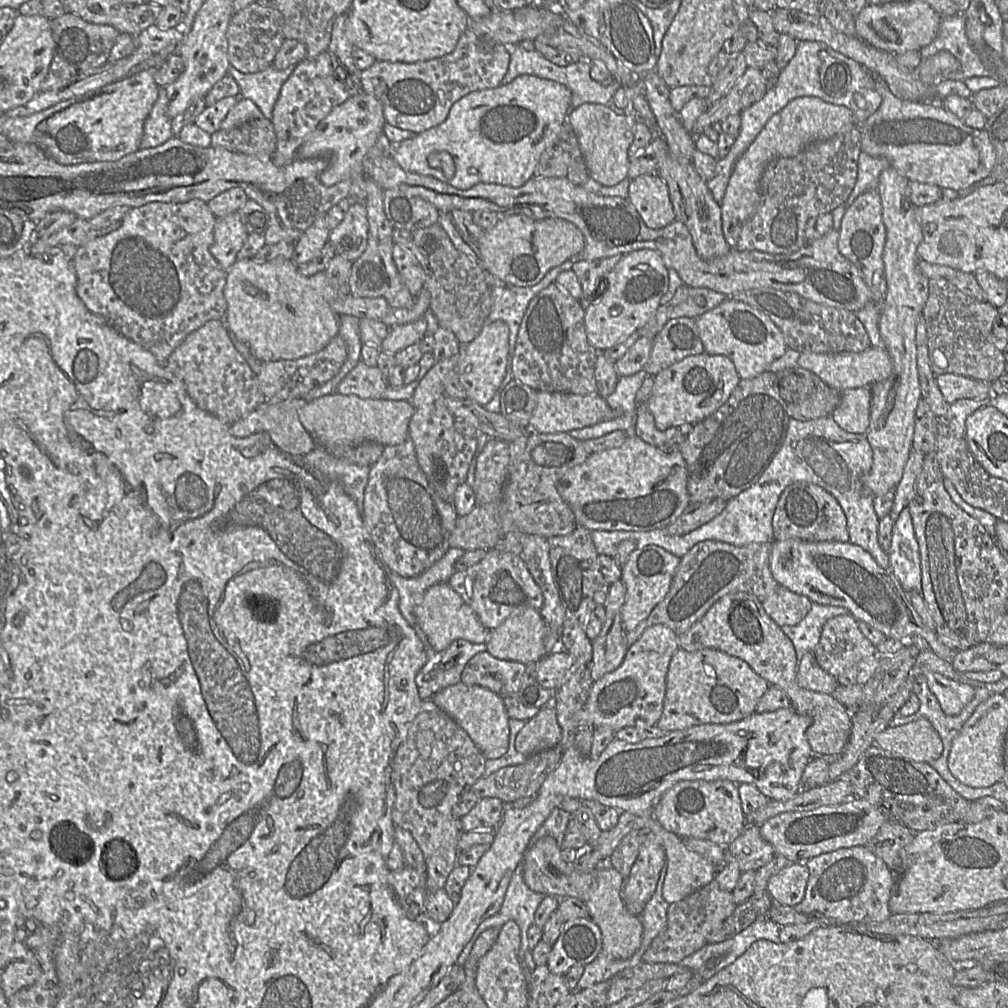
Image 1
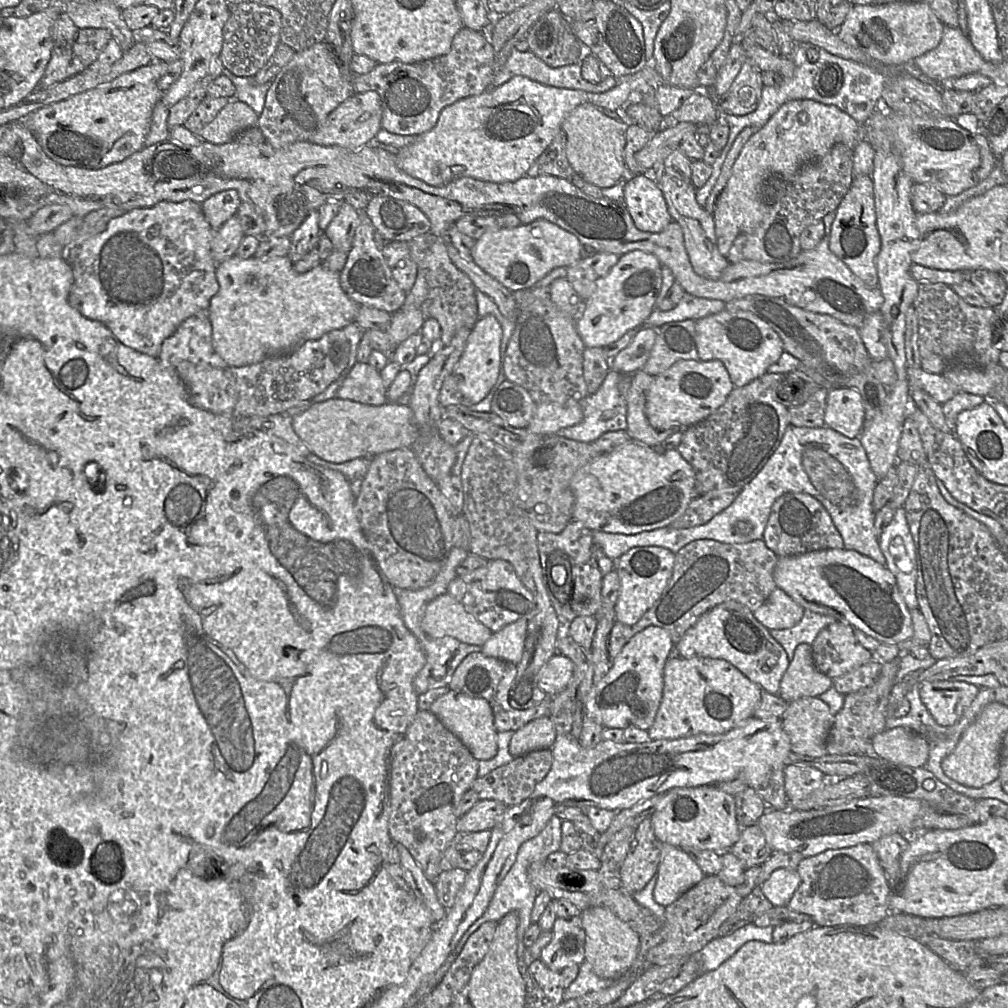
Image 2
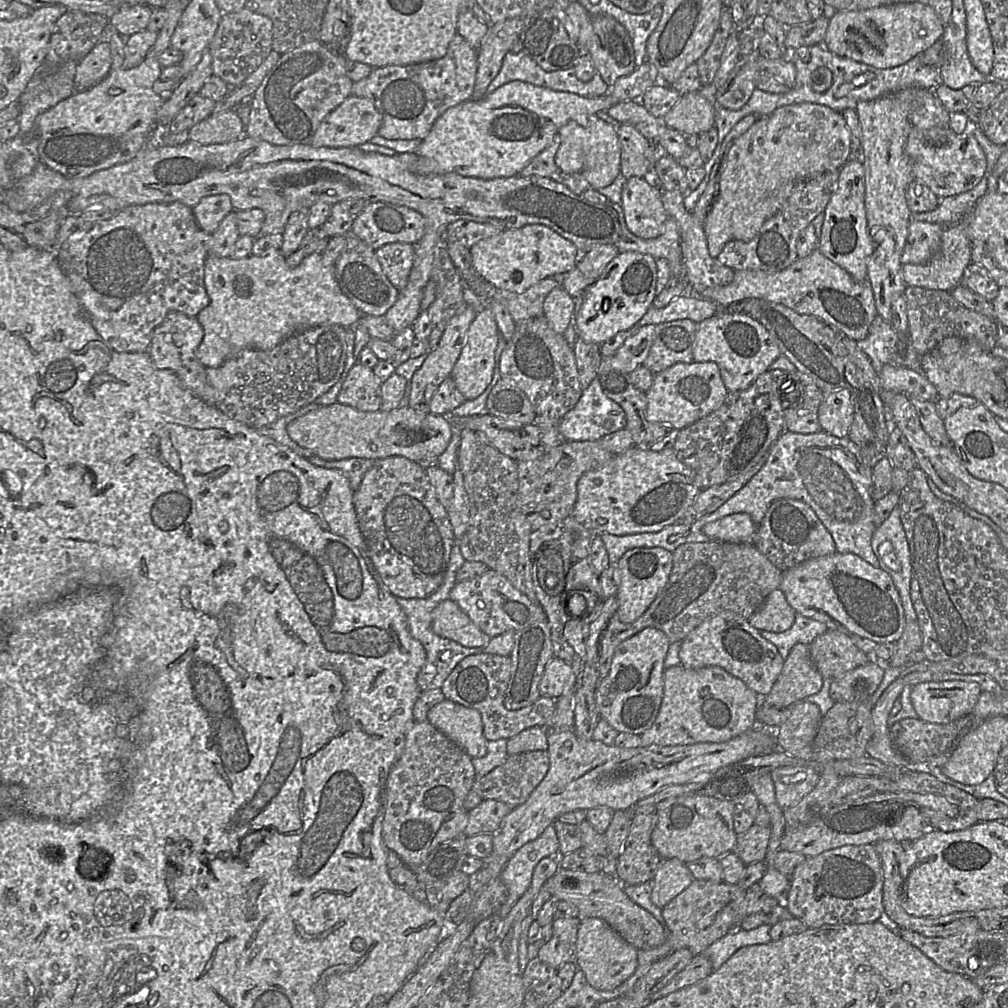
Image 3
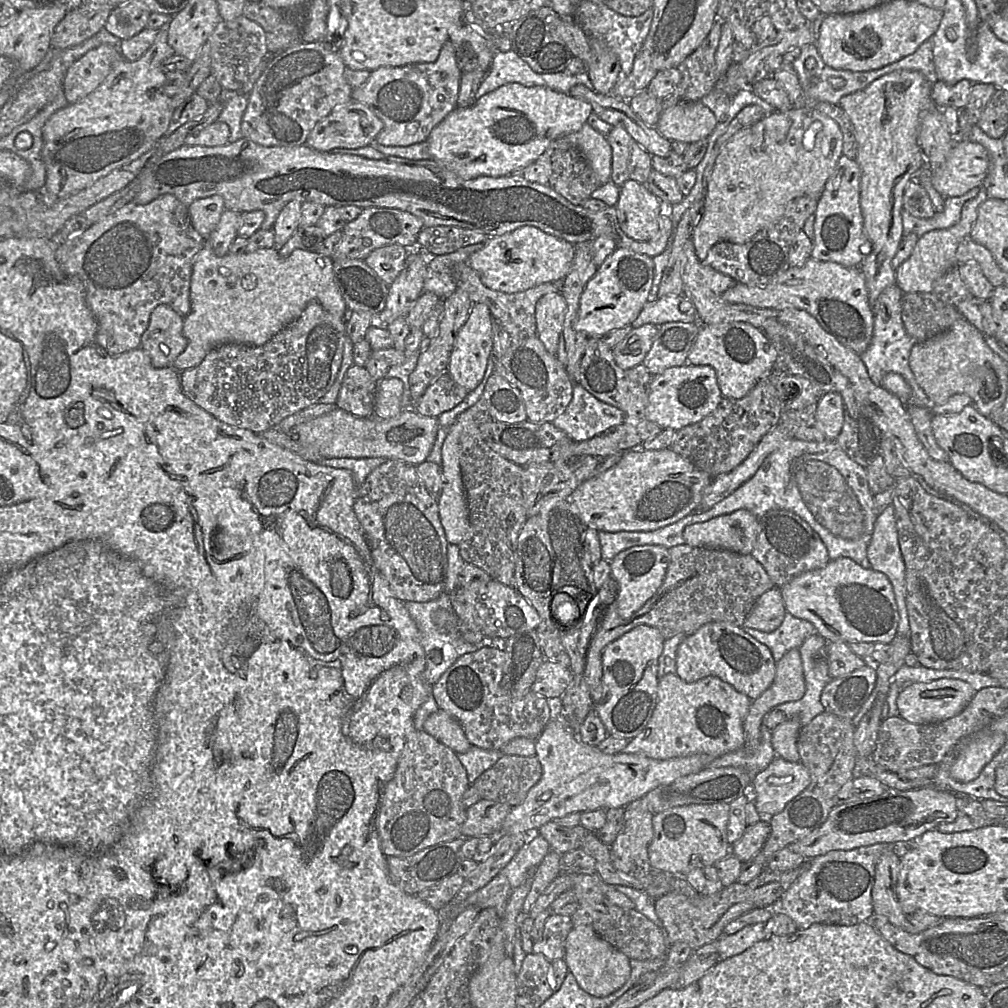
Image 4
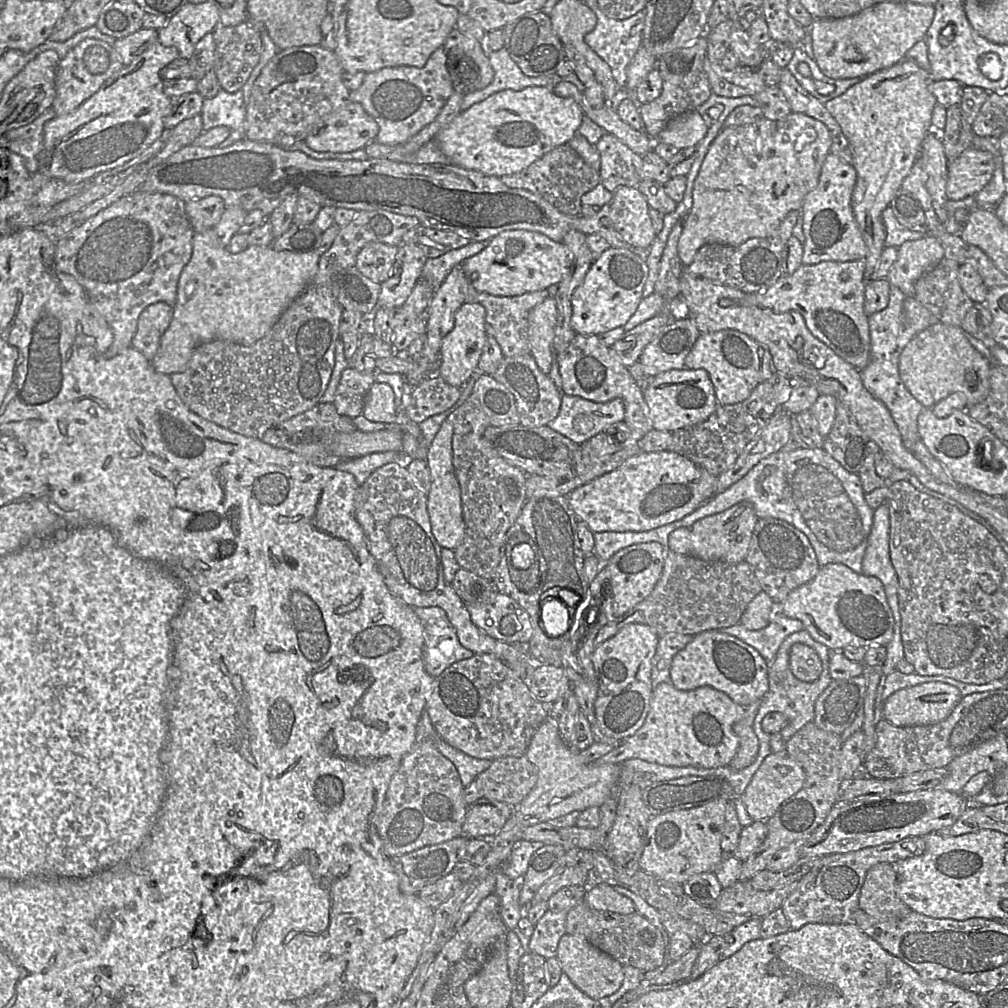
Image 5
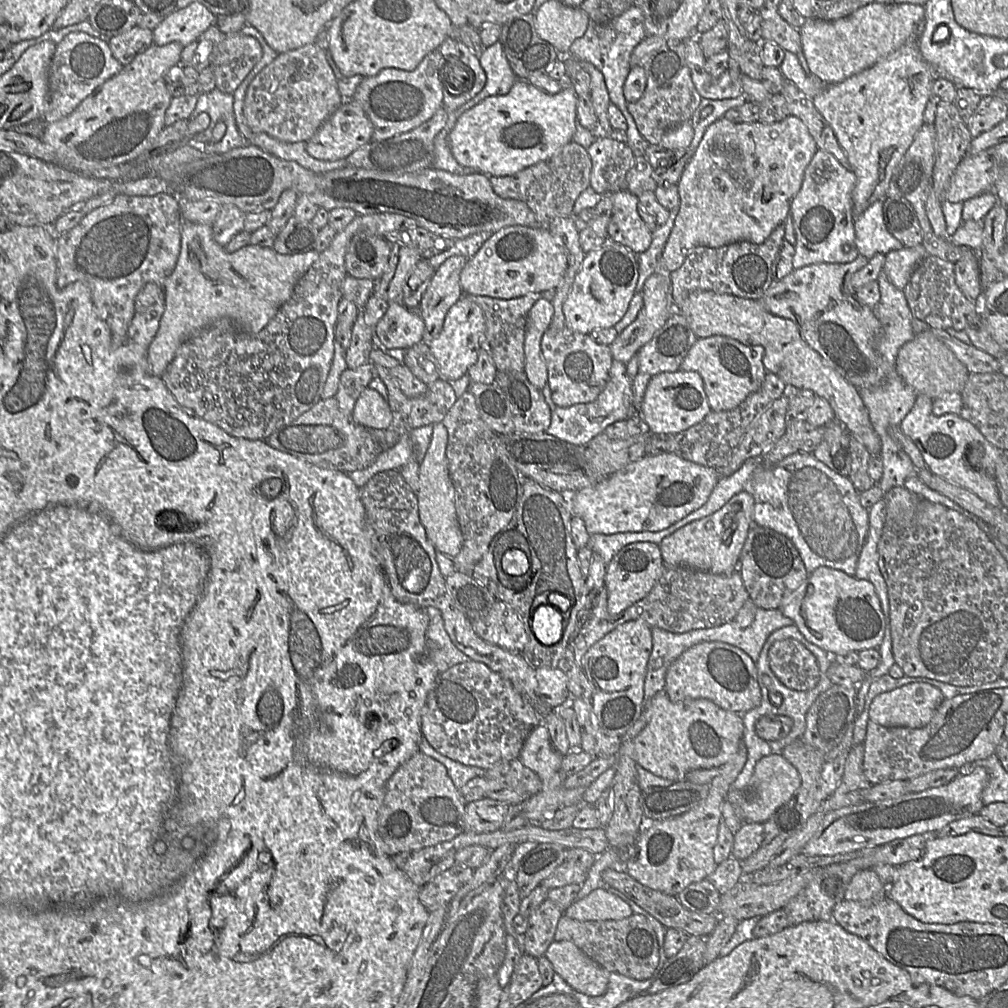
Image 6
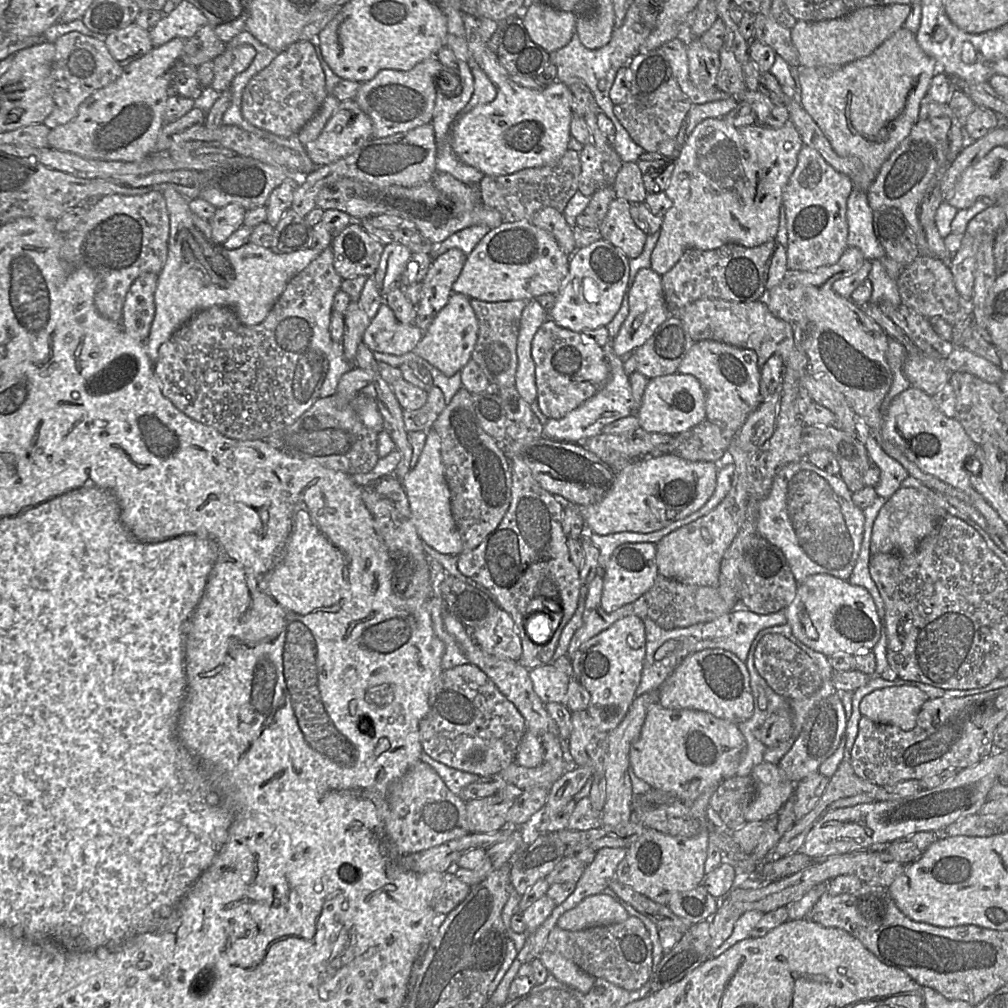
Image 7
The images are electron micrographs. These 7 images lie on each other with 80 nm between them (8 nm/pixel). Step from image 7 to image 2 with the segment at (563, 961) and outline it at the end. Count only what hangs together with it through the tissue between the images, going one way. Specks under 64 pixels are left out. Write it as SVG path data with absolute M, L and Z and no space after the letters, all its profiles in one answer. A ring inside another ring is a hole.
M591 907L581 914L585 931L585 961L602 979L620 979L632 967L640 947L640 937L607 908Z

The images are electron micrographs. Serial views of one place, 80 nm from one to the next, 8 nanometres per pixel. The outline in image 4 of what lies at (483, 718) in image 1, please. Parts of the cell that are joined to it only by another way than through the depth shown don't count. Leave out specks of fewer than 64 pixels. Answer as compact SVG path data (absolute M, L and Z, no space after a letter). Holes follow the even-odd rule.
M441 709L426 719L423 730L456 754L464 753L472 747L460 723Z

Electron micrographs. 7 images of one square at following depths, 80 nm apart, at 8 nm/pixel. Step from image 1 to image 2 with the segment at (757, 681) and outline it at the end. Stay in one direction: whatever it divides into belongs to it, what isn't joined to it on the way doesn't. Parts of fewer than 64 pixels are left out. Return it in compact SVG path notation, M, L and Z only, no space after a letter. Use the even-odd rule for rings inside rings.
M669 658L664 667L663 696L653 725L647 730L651 740L679 739L697 734L723 734L743 725L754 716L762 693L759 685L722 659Z

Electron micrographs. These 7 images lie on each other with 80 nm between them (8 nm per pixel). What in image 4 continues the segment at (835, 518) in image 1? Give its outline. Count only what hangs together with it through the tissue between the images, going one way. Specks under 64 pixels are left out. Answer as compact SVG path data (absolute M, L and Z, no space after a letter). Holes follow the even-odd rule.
M782 509L770 510L759 519L759 532L750 554L763 566L774 587L779 589L795 576L824 567L830 560L826 546L808 523L795 513Z

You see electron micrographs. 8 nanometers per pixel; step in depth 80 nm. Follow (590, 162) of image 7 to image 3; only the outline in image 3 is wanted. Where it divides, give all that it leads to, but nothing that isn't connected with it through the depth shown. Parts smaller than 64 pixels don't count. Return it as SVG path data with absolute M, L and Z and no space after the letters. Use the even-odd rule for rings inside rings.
M629 124L619 125L617 135L621 149L620 175L623 179L643 178L653 172L654 163L666 155Z

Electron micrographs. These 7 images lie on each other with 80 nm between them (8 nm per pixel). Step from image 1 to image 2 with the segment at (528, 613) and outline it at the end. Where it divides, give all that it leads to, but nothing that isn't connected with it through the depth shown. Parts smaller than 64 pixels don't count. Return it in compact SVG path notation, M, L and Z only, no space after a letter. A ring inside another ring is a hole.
M518 620L493 632L490 639L483 645L481 653L518 664L523 655L528 622Z

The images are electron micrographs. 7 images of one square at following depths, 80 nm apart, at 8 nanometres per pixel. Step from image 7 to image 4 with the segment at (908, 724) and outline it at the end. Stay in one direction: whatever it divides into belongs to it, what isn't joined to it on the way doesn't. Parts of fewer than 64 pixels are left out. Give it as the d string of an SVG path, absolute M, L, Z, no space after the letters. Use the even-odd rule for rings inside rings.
M957 679L913 683L903 689L897 697L898 716L914 724L941 722L959 714L975 693L976 691L969 683Z

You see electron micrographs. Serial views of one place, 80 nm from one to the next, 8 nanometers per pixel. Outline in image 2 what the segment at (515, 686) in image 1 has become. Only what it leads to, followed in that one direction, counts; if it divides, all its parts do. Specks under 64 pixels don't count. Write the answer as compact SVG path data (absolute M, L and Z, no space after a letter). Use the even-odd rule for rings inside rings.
M481 652L471 653L459 664L447 687L449 690L472 698L485 699L491 706L493 724L496 731L498 733L506 731L516 732L535 719L550 716L551 709L551 697L547 697L538 705L525 710L516 710L509 705L508 694L516 673L517 664L488 657Z

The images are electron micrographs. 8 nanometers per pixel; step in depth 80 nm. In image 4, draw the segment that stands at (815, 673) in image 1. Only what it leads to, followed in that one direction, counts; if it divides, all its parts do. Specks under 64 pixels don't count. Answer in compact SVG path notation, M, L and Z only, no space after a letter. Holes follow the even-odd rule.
M792 648L776 662L772 684L751 702L743 722L745 751L757 748L761 741L760 726L775 706L801 699L805 693L805 679L799 648Z

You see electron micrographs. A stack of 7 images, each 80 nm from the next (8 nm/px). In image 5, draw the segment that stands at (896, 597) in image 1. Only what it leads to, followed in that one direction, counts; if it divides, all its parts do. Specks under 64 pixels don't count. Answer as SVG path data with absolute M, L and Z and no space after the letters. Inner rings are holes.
M839 563L820 567L812 579L791 591L778 606L784 616L801 621L804 630L830 651L841 651L846 647L886 646L894 633L894 618L881 581L876 577L856 573Z

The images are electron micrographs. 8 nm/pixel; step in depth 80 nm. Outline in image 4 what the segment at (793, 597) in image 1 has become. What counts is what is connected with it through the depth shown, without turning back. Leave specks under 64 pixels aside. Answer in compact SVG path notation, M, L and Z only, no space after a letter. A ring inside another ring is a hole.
M773 587L756 600L742 627L773 632L781 625L786 613L781 591Z

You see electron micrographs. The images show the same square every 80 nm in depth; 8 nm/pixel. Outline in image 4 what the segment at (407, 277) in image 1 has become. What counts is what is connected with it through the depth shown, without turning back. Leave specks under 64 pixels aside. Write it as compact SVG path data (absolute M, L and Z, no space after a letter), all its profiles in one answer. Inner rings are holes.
M386 245L370 252L364 261L378 277L390 285L403 269L408 253L409 249L404 246Z

